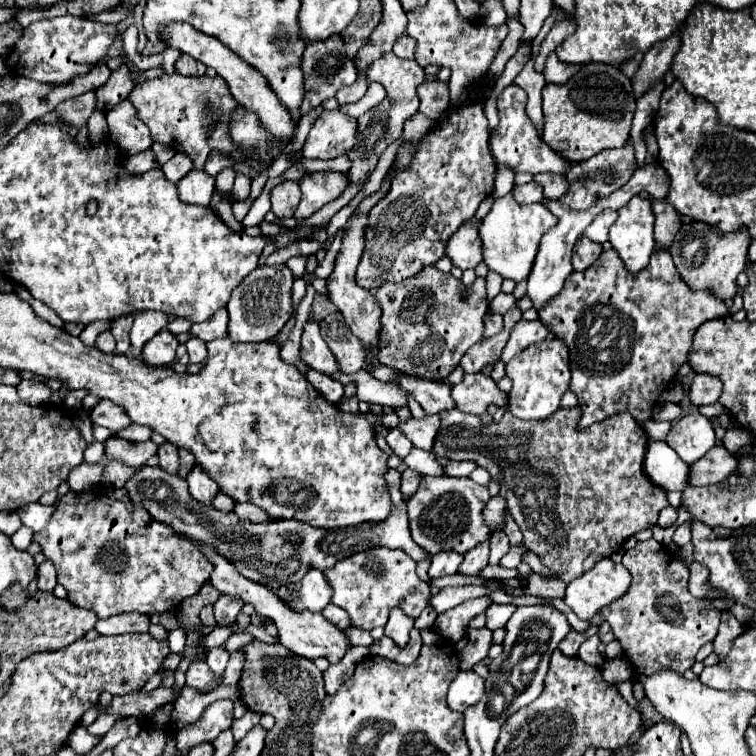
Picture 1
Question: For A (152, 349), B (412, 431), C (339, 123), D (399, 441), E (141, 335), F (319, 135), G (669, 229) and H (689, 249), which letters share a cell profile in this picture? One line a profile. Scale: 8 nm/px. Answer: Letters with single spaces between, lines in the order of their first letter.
A
B
C F
D
E
G
H

